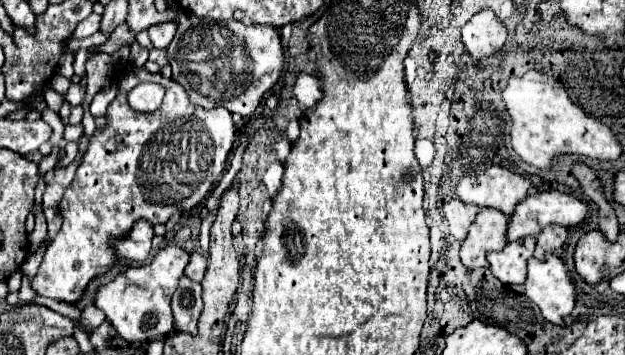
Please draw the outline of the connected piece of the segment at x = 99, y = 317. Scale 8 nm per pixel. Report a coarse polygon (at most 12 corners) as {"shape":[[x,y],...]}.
{"shape":[[88,304],[82,314],[82,326],[90,334],[104,322],[104,312]]}

